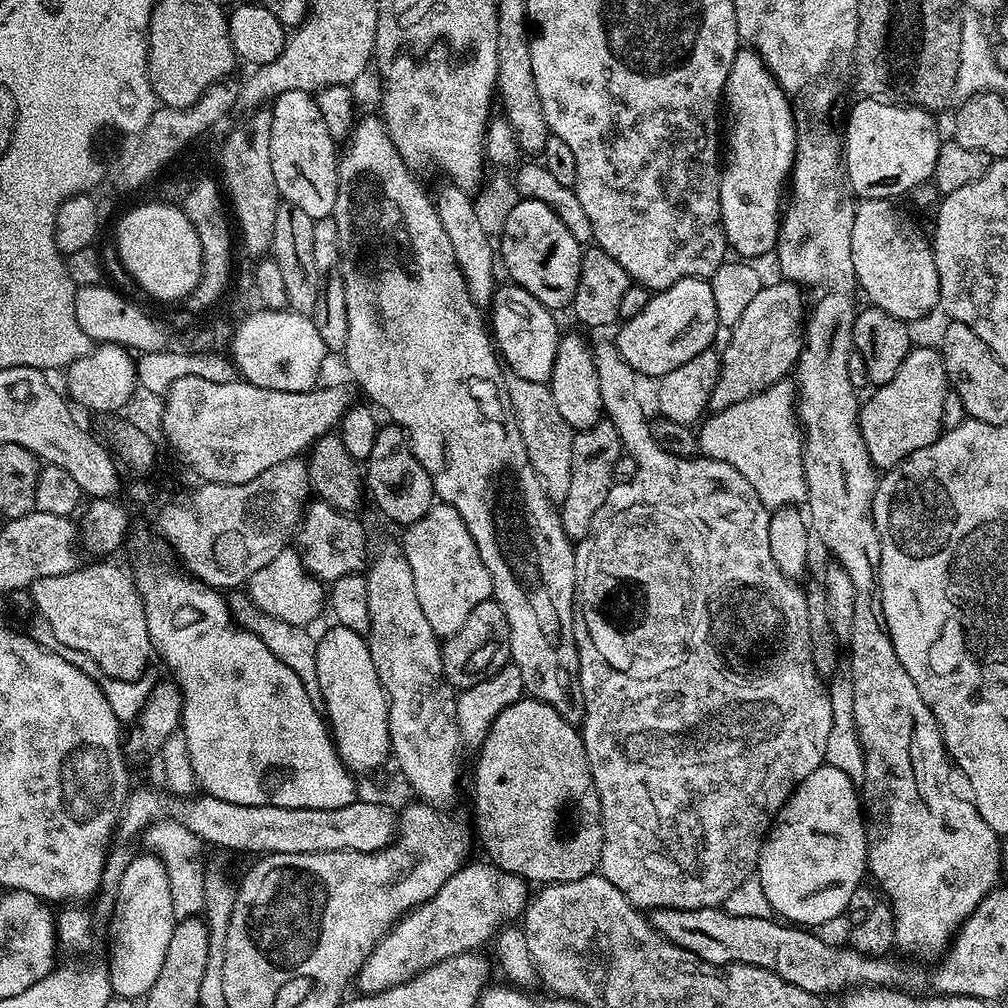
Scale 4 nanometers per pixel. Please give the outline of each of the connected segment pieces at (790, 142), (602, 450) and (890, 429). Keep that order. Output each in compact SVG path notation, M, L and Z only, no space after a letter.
M744 46L737 51L734 62L730 66L730 74L726 78L726 108L732 111L732 129L726 132L726 151L722 156L722 167L720 170L720 220L724 224L724 236L728 239L728 247L737 257L752 258L750 256L764 256L773 251L776 242L780 238L780 221L782 219L782 201L786 196L786 185L789 183L792 175L792 163L796 157L796 122L797 117L792 116L793 101L780 88L779 82L776 81L772 71L764 65L764 60L758 53L753 52L751 48Z
M602 418L594 426L579 429L572 437L572 453L570 454L570 487L564 503L559 505L562 530L568 539L579 542L587 537L590 526L594 522L594 514L602 502L606 502L606 494L610 494L616 472L616 463L622 457L622 445L618 438L618 430L612 423Z
M913 347L910 354L906 354L906 362L890 382L879 385L869 400L863 401L860 409L860 429L862 442L866 442L866 450L870 454L872 463L877 469L887 470L900 464L911 452L922 450L930 446L942 435L942 402L946 402L946 394L950 390L948 375L944 369L944 359L940 357L935 347Z

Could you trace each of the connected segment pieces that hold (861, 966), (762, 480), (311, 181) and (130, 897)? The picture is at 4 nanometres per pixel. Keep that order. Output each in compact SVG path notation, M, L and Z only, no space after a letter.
M723 907L698 910L653 908L650 923L662 938L666 938L674 946L682 946L682 950L690 950L690 954L708 964L758 966L818 997L823 997L824 992L840 994L857 986L912 990L915 989L915 984L924 980L923 974L918 969L911 968L907 959L895 960L895 955L892 954L867 956L851 946L835 948L822 937L815 936L812 933L815 931L804 926L793 926L776 918L735 916L724 911Z
M785 378L742 402L734 402L734 406L726 406L726 410L712 412L698 428L699 451L711 460L734 466L769 510L800 506L808 498L797 399L797 385Z
M286 90L271 101L270 111L270 166L274 166L274 182L281 197L310 214L312 220L329 219L338 198L338 144L330 134L315 95L302 90Z
M136 855L122 874L110 927L112 945L108 948L106 967L115 995L134 1001L147 997L150 986L154 986L162 971L166 946L170 946L170 934L174 934L177 923L171 901L170 880L163 862L155 855Z

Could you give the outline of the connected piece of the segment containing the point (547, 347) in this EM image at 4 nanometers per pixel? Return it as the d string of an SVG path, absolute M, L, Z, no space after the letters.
M505 282L497 287L492 298L490 315L490 336L507 371L518 378L527 378L530 382L548 384L562 335L562 328L556 325L556 320L552 317L555 316L553 309L542 306L534 294L522 290L516 284Z

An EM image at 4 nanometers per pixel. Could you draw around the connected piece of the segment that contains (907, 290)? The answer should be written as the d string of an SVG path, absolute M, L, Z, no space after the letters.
M860 200L854 214L850 250L859 291L869 296L875 307L894 314L905 322L920 320L940 303L938 270L927 235L916 229L908 216L903 216L891 200Z

